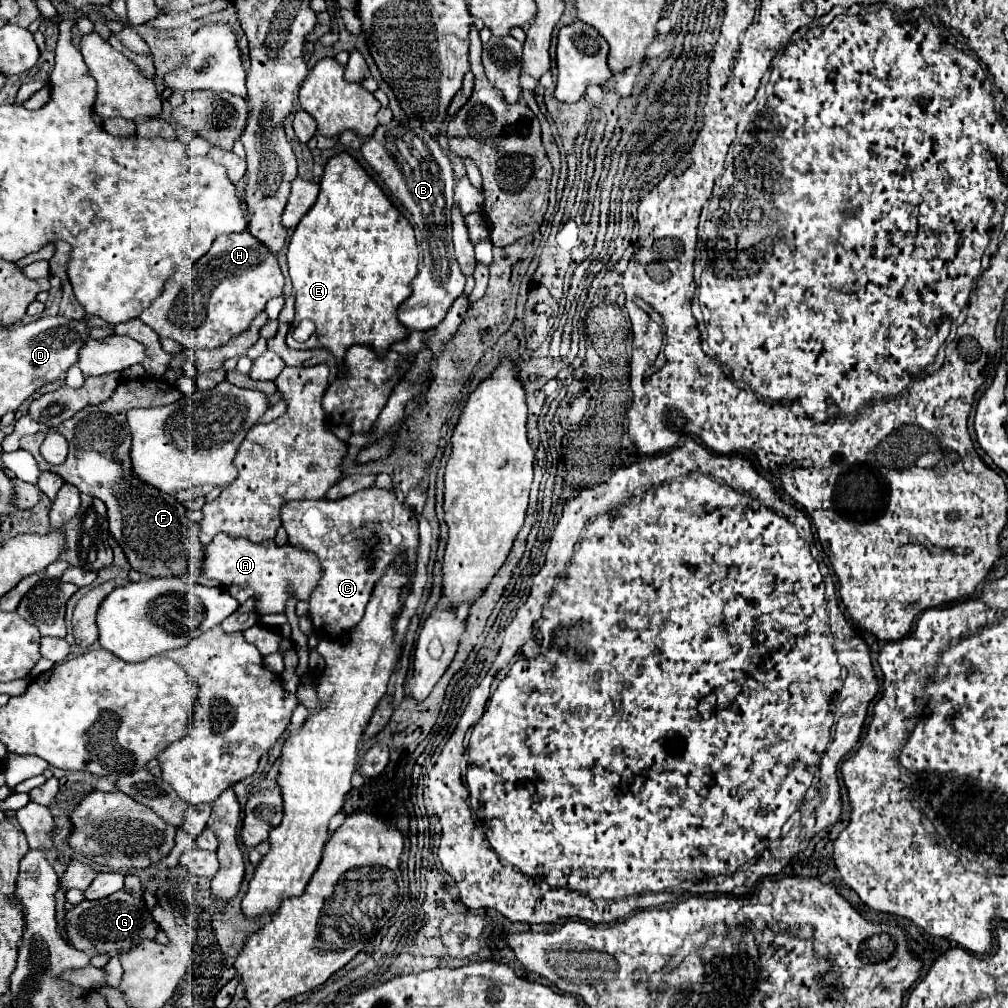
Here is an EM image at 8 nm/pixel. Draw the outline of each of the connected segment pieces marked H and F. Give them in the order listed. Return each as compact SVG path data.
M248 231L236 235L220 235L210 251L186 271L174 273L164 293L142 311L140 319L160 337L174 339L186 349L216 349L234 335L248 329L250 321L264 309L266 301L282 295L284 275L272 255Z
M140 377L130 381L120 381L114 395L100 403L84 407L80 413L56 427L70 443L70 453L62 465L50 465L40 455L40 443L44 433L26 435L20 439L20 449L32 453L38 461L40 471L54 471L66 483L78 487L80 493L98 497L108 507L108 525L110 533L122 547L132 569L148 577L180 577L190 571L190 561L196 561L196 567L202 563L204 547L196 539L196 523L186 517L186 507L172 495L160 493L158 489L138 481L130 471L130 429L126 423L126 411L134 407L160 407L170 405L182 397L176 385L166 383L164 379Z

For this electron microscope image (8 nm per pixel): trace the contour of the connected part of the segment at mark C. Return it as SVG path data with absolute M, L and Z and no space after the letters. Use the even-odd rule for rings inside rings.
M372 487L372 489L358 491L354 495L348 495L344 499L338 499L338 501L292 501L292 503L284 503L284 507L280 509L280 519L282 519L282 527L288 531L288 543L314 553L320 561L322 577L310 595L310 619L312 619L314 631L322 637L340 637L340 635L348 633L352 627L356 627L356 623L360 623L364 609L366 609L366 603L372 595L374 583L384 575L388 565L392 565L392 561L398 555L404 553L404 557L406 557L404 571L410 577L414 575L416 547L418 547L418 519L416 519L416 513L412 509L402 505L394 497L394 493L390 493L386 489ZM374 531L384 531L384 539L378 541L372 535ZM378 543L382 545L382 549L374 547Z

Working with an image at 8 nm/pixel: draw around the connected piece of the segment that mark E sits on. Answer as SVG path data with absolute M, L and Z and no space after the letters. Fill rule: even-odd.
M348 153L332 157L324 167L320 195L292 233L288 245L288 267L296 291L296 317L292 327L302 319L316 323L316 333L306 343L298 343L288 335L286 345L290 349L328 349L334 355L336 369L340 369L344 367L346 349L352 345L368 345L376 349L376 355L386 355L392 343L408 339L408 329L398 321L396 311L412 295L410 283L418 273L418 245L414 229L382 193L378 183Z

